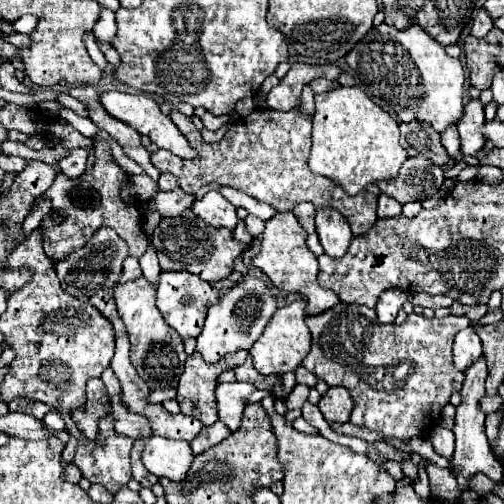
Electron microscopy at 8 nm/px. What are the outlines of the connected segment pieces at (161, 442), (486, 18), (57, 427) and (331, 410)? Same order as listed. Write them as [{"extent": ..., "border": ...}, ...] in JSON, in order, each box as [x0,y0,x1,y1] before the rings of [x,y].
[{"extent":[141,436,193,480],"border":[[[151,436],[145,440],[141,462],[155,476],[165,476],[169,480],[183,480],[193,462],[193,454],[189,444],[181,440]]]},{"extent":[471,8,493,38],"border":[[[481,8],[481,10],[479,10],[479,14],[475,16],[473,26],[471,26],[471,34],[479,38],[479,36],[485,36],[491,28],[493,28],[493,18],[491,18],[491,16]]]},{"extent":[43,410,65,432],"border":[[[57,410],[47,412],[45,418],[43,418],[43,422],[45,422],[53,432],[61,432],[61,430],[65,430],[65,420],[61,418],[61,414],[59,414]]]},{"extent":[319,386,353,424],"border":[[[343,386],[329,388],[319,400],[319,410],[327,422],[341,422],[341,424],[349,422],[351,408],[353,408],[351,392]]]}]

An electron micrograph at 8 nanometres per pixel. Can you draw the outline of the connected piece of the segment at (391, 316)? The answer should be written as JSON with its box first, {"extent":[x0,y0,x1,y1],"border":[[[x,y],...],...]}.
{"extent":[375,288,409,324],"border":[[[391,288],[385,294],[381,294],[375,310],[377,310],[377,318],[381,324],[391,324],[399,312],[399,308],[409,300],[409,294],[405,290],[399,288]]]}

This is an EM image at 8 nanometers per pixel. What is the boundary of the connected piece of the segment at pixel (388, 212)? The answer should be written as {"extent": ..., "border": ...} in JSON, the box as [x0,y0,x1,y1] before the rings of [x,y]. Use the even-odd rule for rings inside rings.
{"extent":[377,194,401,218],"border":[[[381,194],[381,196],[379,196],[377,216],[379,216],[379,218],[391,218],[391,216],[399,216],[399,214],[401,214],[401,204],[397,204],[397,200]]]}

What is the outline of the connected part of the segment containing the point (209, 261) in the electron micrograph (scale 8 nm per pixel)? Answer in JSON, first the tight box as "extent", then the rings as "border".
{"extent":[151,218,243,282],"border":[[[163,218],[155,228],[151,242],[157,250],[161,270],[185,270],[197,274],[201,280],[217,282],[231,274],[233,260],[243,252],[243,246],[233,240],[231,230],[213,228],[199,218]]]}

